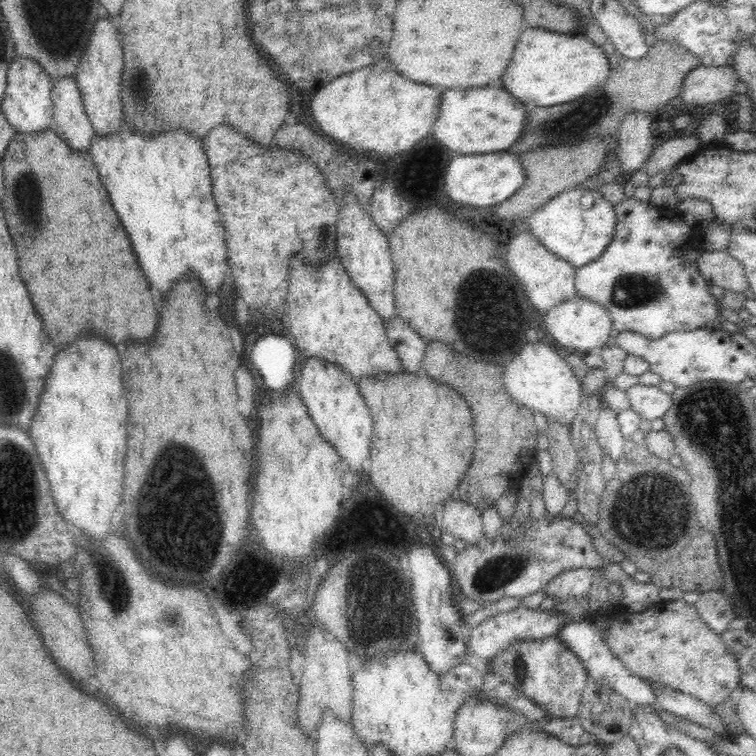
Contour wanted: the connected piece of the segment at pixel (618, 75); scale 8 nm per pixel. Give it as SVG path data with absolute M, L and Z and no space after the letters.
M659 40L642 58L624 61L620 53L614 52L608 55L607 59L609 73L599 87L594 87L586 94L561 105L532 108L526 114L518 142L506 148L506 152L524 154L534 148L568 146L586 142L590 138L618 140L620 126L628 114L642 112L650 117L655 116L664 106L668 106L671 100L680 96L684 77L701 65L696 56L692 56L681 46Z

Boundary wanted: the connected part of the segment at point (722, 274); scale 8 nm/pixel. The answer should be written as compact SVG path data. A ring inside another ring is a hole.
M704 251L698 261L697 270L710 285L725 291L742 294L748 290L742 265L730 257L727 251Z

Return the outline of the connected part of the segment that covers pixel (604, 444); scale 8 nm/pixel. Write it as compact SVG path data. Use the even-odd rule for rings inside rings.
M603 406L595 431L601 454L608 456L614 463L618 462L624 454L624 438L617 421L617 414Z

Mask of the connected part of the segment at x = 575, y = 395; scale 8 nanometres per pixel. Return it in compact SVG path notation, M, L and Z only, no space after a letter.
M526 344L522 352L505 367L503 373L505 391L530 412L538 412L548 420L570 429L582 402L579 380L568 367L568 363L544 344Z

